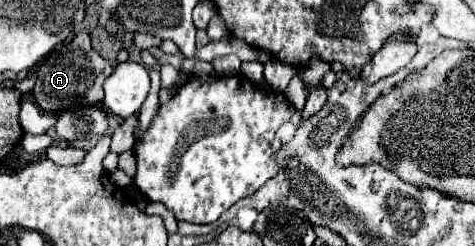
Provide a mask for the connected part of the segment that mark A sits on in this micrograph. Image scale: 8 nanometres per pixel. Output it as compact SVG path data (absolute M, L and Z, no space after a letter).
M77 34L71 44L59 44L39 66L33 96L45 112L61 114L71 108L99 104L103 100L103 82L113 72L107 60L103 60L93 48L89 34Z

